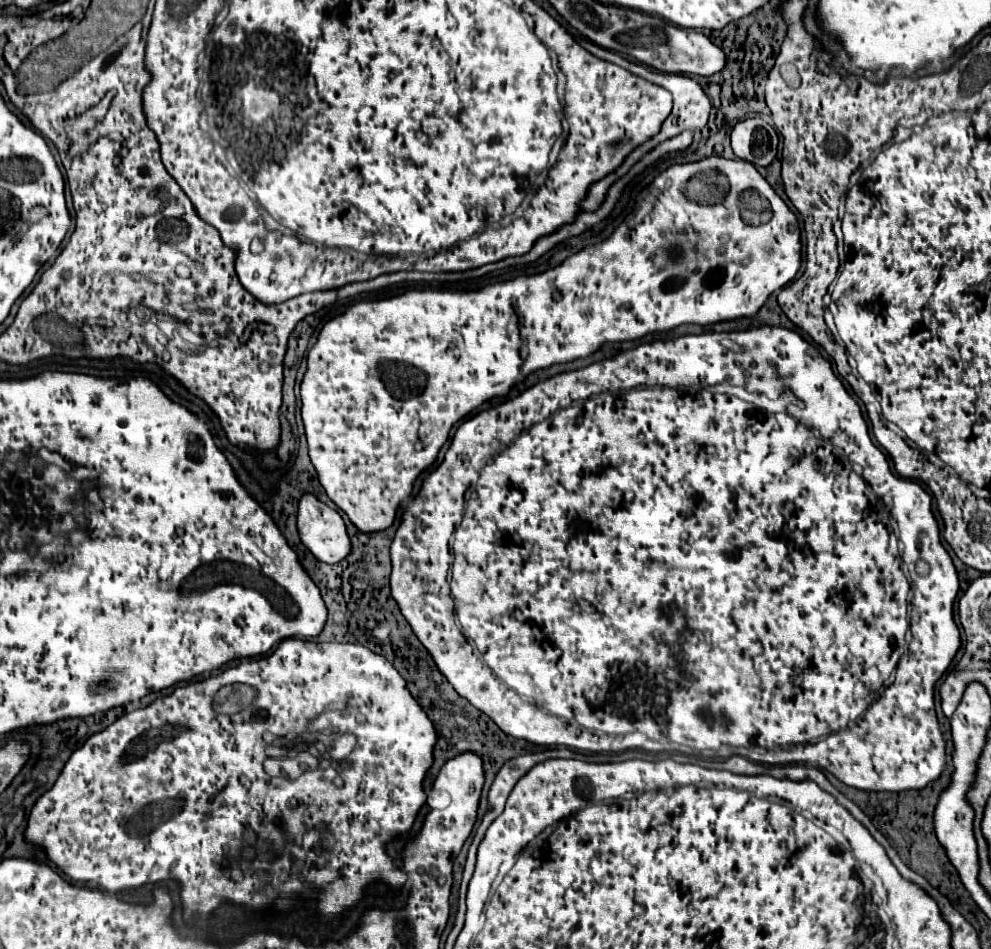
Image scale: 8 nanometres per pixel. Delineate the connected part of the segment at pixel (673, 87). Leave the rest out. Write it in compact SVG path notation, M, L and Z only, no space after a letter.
M576 39L576 41L578 41L586 51L590 51L592 55L596 55L596 57L600 57L600 59L604 59L604 61L610 61L610 63L614 63L614 65L620 65L620 67L624 67L626 71L630 71L630 73L634 73L634 75L646 79L646 81L652 81L652 83L656 83L656 85L660 85L660 87L664 87L664 89L668 89L668 91L672 93L672 97L674 97L674 109L672 109L670 117L664 121L660 133L658 133L656 137L652 137L652 139L644 145L644 147L646 147L646 153L652 151L652 149L654 149L656 145L660 145L662 141L672 139L672 137L676 137L676 135L680 135L680 133L684 133L684 131L694 133L694 131L706 127L708 117L710 117L710 107L712 107L712 105L710 105L710 99L706 97L704 89L702 89L694 79L684 77L684 75L670 75L670 73L658 73L658 71L652 71L652 69L648 69L648 67L644 67L644 65L640 65L640 63L632 63L632 61L624 59L622 55L618 55L618 53L614 53L614 51L602 49L602 47L590 43L588 39Z

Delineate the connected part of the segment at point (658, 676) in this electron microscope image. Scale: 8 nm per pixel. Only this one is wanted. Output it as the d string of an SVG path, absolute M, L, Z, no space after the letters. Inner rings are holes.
M763 325L763 326L760 326L760 327L755 327L755 328L750 328L750 329L748 329L748 330L739 330L739 331L734 331L734 333L730 333L730 335L732 335L732 337L730 337L730 339L726 339L726 333L716 333L716 332L704 332L704 333L702 333L702 334L698 334L698 335L695 335L695 334L689 334L689 335L684 335L684 336L681 336L681 337L678 337L678 338L676 338L676 339L671 339L671 340L662 340L662 339L658 339L658 340L654 340L654 341L652 341L652 342L649 342L649 343L643 343L643 344L641 344L641 345L639 345L639 346L638 346L638 347L636 347L636 349L628 349L628 351L622 351L622 353L618 353L618 355L616 355L616 357L612 357L612 359L604 359L604 361L600 361L600 363L592 363L592 365L588 365L588 367L582 367L582 369L576 369L576 371L568 371L568 373L558 373L558 375L554 375L554 377L550 377L550 379L544 379L544 381L540 381L540 383L536 383L536 385L532 385L532 387L528 387L528 389L526 389L526 391L522 391L522 393L520 393L520 395L518 395L518 397L514 397L514 399L508 399L508 401L504 401L504 403L500 403L500 405L496 405L496 407L490 407L490 409L486 409L486 411L480 411L480 413L476 413L476 415L472 415L472 417L470 417L470 419L466 419L466 421L464 421L464 423L462 423L462 425L460 425L460 427L458 427L458 429L456 429L456 433L454 433L454 437L452 437L452 443L450 443L450 449L448 449L448 451L446 451L446 455L444 455L444 461L442 461L442 463L440 463L440 465L438 465L438 467L436 467L436 469L434 469L434 471L432 471L432 473L430 473L430 475L428 475L428 477L426 477L426 479L424 479L424 481L422 481L422 487L420 487L420 493L418 493L418 495L416 495L416 497L414 497L414 499L412 499L412 501L410 501L410 503L408 503L408 505L406 505L406 507L404 507L404 511L402 511L402 521L400 521L400 527L398 527L398 531L396 531L396 535L394 535L394 541L392 541L392 545L390 545L390 555L392 555L392 573L390 573L390 589L392 589L392 597L394 597L394 601L396 601L396 603L398 603L398 607L400 607L400 613L402 613L402 615L404 615L404 619L406 619L406 621L408 621L408 625L410 625L410 627L412 627L412 631L414 631L414 635L416 635L416 637L418 637L418 639L420 639L420 643L422 643L422 645L424 645L424 647L426 647L426 649L428 649L428 653L430 653L430 655L432 655L432 659L434 659L434 663L436 663L436 667L438 667L438 669L440 669L440 673L442 673L442 675L444 675L444 677L446 677L446 679L448 679L448 681L450 681L450 685L452 685L452 687L454 687L454 689L456 689L456 693L458 693L458 695L460 695L460 697L464 697L464 699L468 699L468 701L470 701L470 703L472 703L472 705L474 705L474 707L476 707L476 709L480 709L480 711L482 711L482 713L486 713L486 715L488 715L488 717L490 717L490 719L492 719L492 721L494 721L494 723L496 723L496 725L498 725L498 727L500 727L500 729L502 729L502 731L504 731L504 733L506 733L506 735L512 735L512 737L516 737L516 739L524 739L524 741L530 741L530 743L536 743L536 745L564 745L564 747L570 747L570 749L578 749L578 751L590 751L590 753L606 753L606 751L610 751L610 753L618 753L618 751L626 751L626 750L627 750L627 749L643 749L643 750L645 750L645 751L649 751L649 752L656 752L656 753L658 753L658 752L663 752L663 751L667 751L667 752L670 752L670 753L684 753L684 754L686 754L686 755L694 755L694 754L695 754L695 753L696 753L696 755L697 755L697 753L706 753L706 751L707 751L707 755L708 755L708 754L714 754L714 757L717 757L717 759L716 759L716 761L722 761L722 760L723 760L723 759L726 759L726 758L728 758L728 757L730 757L730 755L742 755L742 757L746 757L746 759L750 759L750 761L758 761L758 763L768 763L768 765L790 765L790 763L810 763L810 765L818 765L818 767L820 767L820 769L824 769L824 771L830 771L830 773L832 773L832 775L834 775L834 777L836 777L836 779L840 779L840 781L842 781L842 783L846 783L846 785L848 785L848 787L856 787L856 789L862 789L862 791L906 791L906 789L922 789L922 787L926 787L926 785L928 785L928 783L930 783L930 781L934 781L934 779L938 779L938 777L940 777L940 773L942 773L942 771L944 771L944 765L946 765L946 741L944 741L944 735L942 735L942 731L940 731L940 727L938 727L938 719L936 719L936 713L934 713L934 685L936 685L936 683L937 683L937 682L938 682L938 679L940 679L940 677L942 677L942 673L944 673L944 671L946 671L946 669L948 669L948 665L950 665L950 661L952 661L952 657L954 657L954 655L956 655L956 651L958 651L958 649L960 649L960 631L958 631L958 627L956 627L956 623L954 623L954 617L952 617L952 605L954 605L954 599L956 599L956 595L958 595L958 591L959 591L959 577L958 577L958 575L956 575L956 569L954 569L954 565L952 565L952 561L950 561L950 555L948 555L948 551L946 551L946 549L944 549L944 547L942 547L942 543L940 543L940 529L938 529L938 521L936 521L936 517L934 517L934 513L932 513L932 505L931 505L931 496L930 496L930 495L929 495L929 494L928 494L928 493L926 493L926 491L924 491L924 489L922 489L922 487L920 487L920 485L918 485L918 483L916 483L916 481L912 481L912 479L904 479L904 477L898 477L898 475L896 475L896 473L892 473L892 471L890 471L890 465L888 465L888 459L886 459L886 455L884 455L884 453L882 453L882 451L880 451L880 449L878 449L878 447L876 447L876 445L874 445L874 443L872 443L872 439L870 439L870 435L868 435L868 425L866 425L866 421L864 421L864 419L862 419L862 411L860 411L860 407L858 407L858 403L856 403L856 401L854 401L854 399L852 399L852 397L850 397L850 395L848 395L848 391L846 391L846 389L844 389L844 385L842 385L842 381L840 381L840 379L838 379L838 377L836 377L836 375L834 375L834 371L832 371L832 365L830 365L830 361L828 361L828 359L826 359L826 357L822 357L822 353L820 353L820 351L818 351L818 349L816 349L816 347L814 347L814 345L812 345L812 343L808 343L808 341L806 341L806 339L804 339L804 337L802 337L802 335L800 335L800 333L796 333L796 331L792 331L792 330L790 330L790 329L784 329L784 327L776 327L776 326L768 326L768 325ZM724 339L726 339L726 341L734 341L734 343L738 343L738 347L740 347L740 351L732 351L732 349L726 349L726 347L722 347L722 343L720 343L720 341L724 341ZM770 361L774 361L774 363L776 363L776 368L773 368L773 367L772 367L772 366L771 366L771 365L768 365L768 363L770 363ZM722 381L730 381L730 383L732 383L732 385L737 385L737 386L741 386L741 387L746 387L746 386L747 386L747 387L748 387L748 389L749 389L749 388L750 388L750 390L753 390L753 393L754 393L754 390L755 390L755 393L757 393L757 394L760 394L760 395L762 395L762 396L764 396L764 395L765 395L765 397L767 397L767 398L768 398L768 399L770 399L770 400L776 400L776 399L778 399L778 398L779 398L779 396L780 396L780 394L781 394L781 393L782 393L782 391L783 391L783 390L784 390L784 389L785 389L785 388L788 388L788 389L789 389L789 390L790 390L790 391L791 391L791 392L792 392L792 393L793 393L793 394L794 394L794 395L796 395L796 397L800 397L800 401L802 401L802 403L804 403L804 407L802 407L802 408L799 408L799 407L798 407L798 406L797 406L797 405L795 405L795 404L790 404L790 405L788 405L788 407L787 407L787 411L786 411L786 413L772 413L772 411L766 411L766 409L762 409L762 411L758 411L758 409L756 409L756 407L754 407L754 405L750 405L750 403L746 403L746 401L742 401L742 399L738 399L738 397L735 397L735 396L732 396L732 395L729 395L729 394L720 394L720 393L716 393L716 394L714 394L714 395L712 395L712 393L708 393L708 391L706 391L706 389L704 389L704 387L706 387L706 385L716 385L716 383L722 383ZM850 461L852 461L852 463L858 463L858 465L862 465L862 469L864 469L864 473L862 473L862 475L858 475L858 473L856 473L856 471L854 471L854 469L852 469L852 463L850 463ZM882 501L884 501L884 505L886 505L886 507L888 507L888 511L890 511L890 515L892 515L892 517L894 517L894 519L896 519L896 523L898 523L898 537L896 537L896 533L894 533L894 529L892 529L892 521L890 521L890 515L886 515L886 507L882 507ZM898 539L900 539L900 541L901 541L901 543L903 543L903 545L904 545L904 551L903 551L903 554L902 554L902 559L900 559L900 553L898 553ZM920 559L922 559L922 561L926 561L926 563L928 563L928 565L930 565L930 571L928 571L928 575L918 575L918 573L916 573L916 563L918 563L918 561L920 561ZM902 561L903 561L903 563L906 563L906 567L908 567L908 573L910 573L910 583L909 583L909 581L908 581L908 579L906 579L906 575L904 575L904 571L902 571ZM451 564L452 564L452 581L450 581L450 585L449 585L449 582L448 582L448 581L446 581L446 575L448 575L448 574L449 574L449 570L450 570L450 566L451 566ZM910 587L912 587L912 613L910 613L910 631L912 631L912 641L910 641L910 653L908 653L908 657L902 657L902 659L900 659L900 663L898 663L898 662L899 662L899 656L900 656L900 654L899 654L899 653L902 653L902 651L903 651L903 653L904 653L904 643L906 643L906 639L904 639L904 637L906 637L906 632L907 632L907 630L908 630L908 628L909 628L909 618L908 618L908 614L907 614L907 610L908 610L908 593L909 593L909 591L910 591ZM470 643L474 643L474 645L476 645L476 649L478 649L478 653L480 653L480 655L474 655L474 651L472 651L472 645L470 645ZM895 669L896 669L896 675L894 675L894 681L890 681L890 683L884 683L884 682L885 682L885 681L886 681L886 680L888 680L888 679L889 679L889 678L890 678L890 676L891 676L891 675L892 675L892 673L893 673L893 672L894 672L894 671L895 671Z

